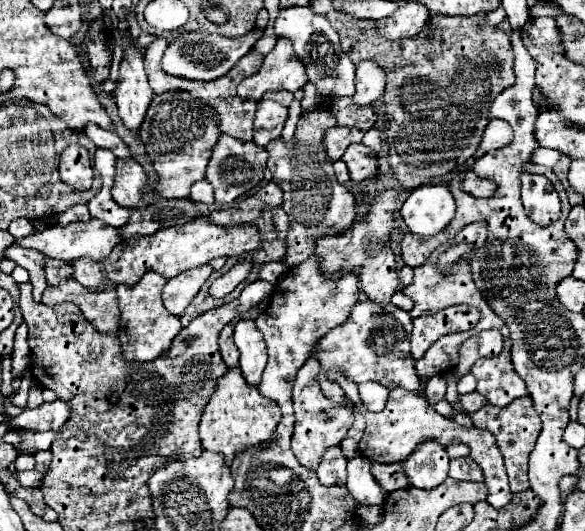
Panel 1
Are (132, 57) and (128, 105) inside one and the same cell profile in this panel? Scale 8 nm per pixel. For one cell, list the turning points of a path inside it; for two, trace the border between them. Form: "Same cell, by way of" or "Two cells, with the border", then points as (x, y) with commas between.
Same cell, by way of (135, 74)

